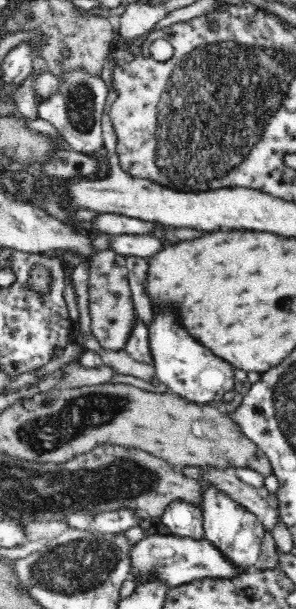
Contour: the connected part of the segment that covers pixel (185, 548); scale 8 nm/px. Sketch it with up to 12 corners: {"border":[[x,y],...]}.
{"border":[[151,532],[134,545],[135,571],[170,587],[242,576],[204,537]]}

